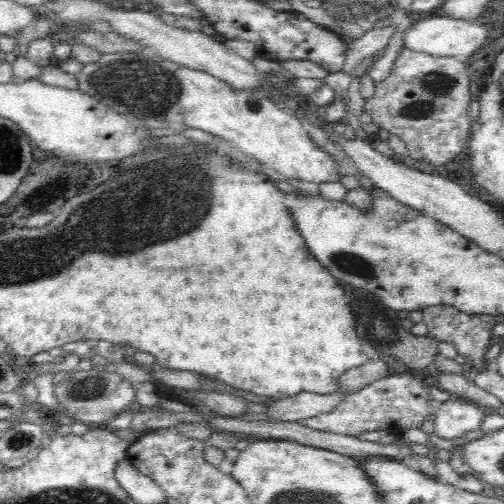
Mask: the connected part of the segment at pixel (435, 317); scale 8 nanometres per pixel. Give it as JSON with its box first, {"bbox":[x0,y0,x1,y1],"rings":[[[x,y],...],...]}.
{"bbox":[422,305,496,374],"rings":[[[436,305],[425,308],[422,310],[422,322],[427,326],[427,336],[436,339],[440,342],[448,342],[455,347],[457,354],[462,356],[465,360],[469,360],[472,363],[472,367],[476,369],[476,372],[482,374],[482,372],[490,372],[491,362],[486,361],[486,354],[488,348],[492,345],[491,337],[494,336],[492,328],[496,326],[496,317],[492,315],[471,315],[465,312],[460,312],[457,308],[448,305]]]}

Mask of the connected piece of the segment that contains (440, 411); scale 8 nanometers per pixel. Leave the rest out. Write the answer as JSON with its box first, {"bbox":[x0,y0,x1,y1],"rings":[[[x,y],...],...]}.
{"bbox":[433,398,486,441],"rings":[[[451,398],[438,405],[433,416],[433,430],[436,436],[451,441],[469,430],[477,430],[486,411],[470,402]]]}

